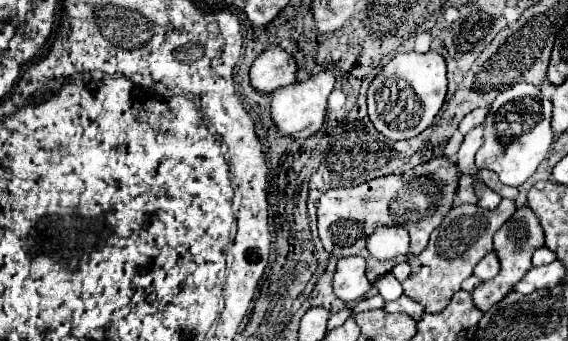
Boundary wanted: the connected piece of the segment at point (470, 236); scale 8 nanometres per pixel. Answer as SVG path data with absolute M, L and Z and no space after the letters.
M502 200L496 210L484 210L474 204L458 204L454 206L442 224L430 234L428 246L420 254L408 254L408 264L412 268L410 276L402 282L404 294L422 304L426 312L436 314L448 306L452 296L460 290L462 280L472 276L474 266L492 250L492 236L496 230L514 214L514 200Z

